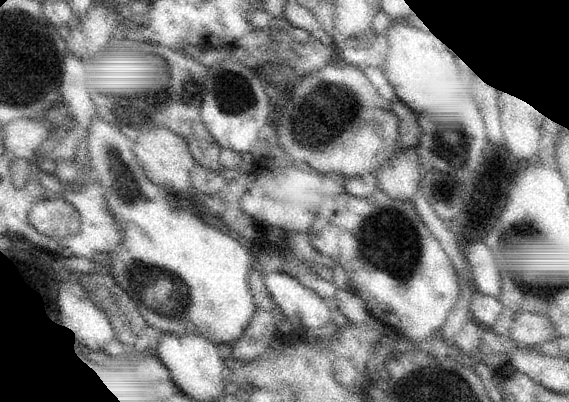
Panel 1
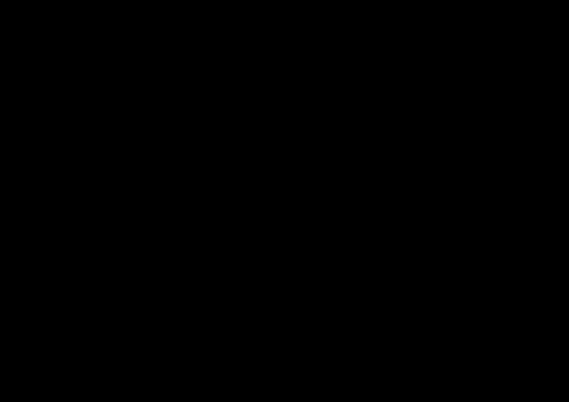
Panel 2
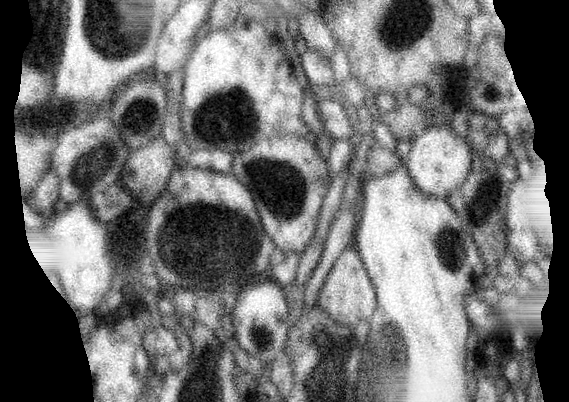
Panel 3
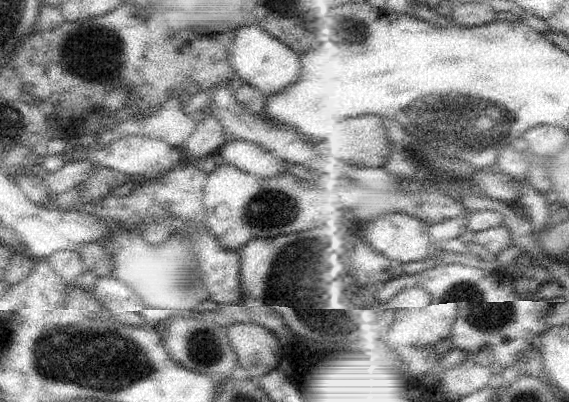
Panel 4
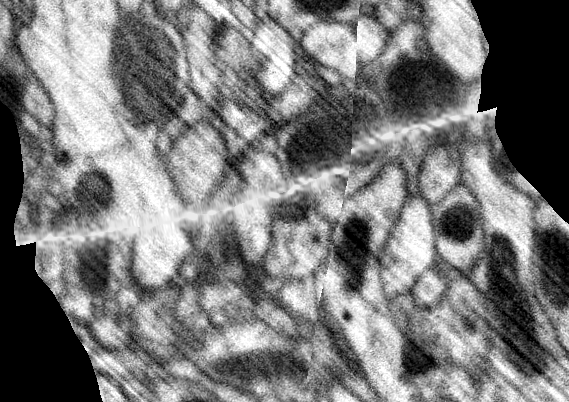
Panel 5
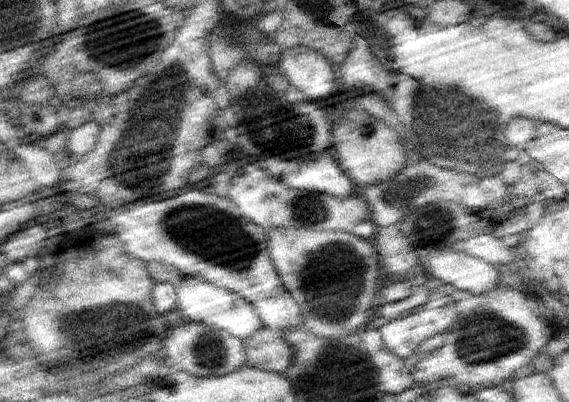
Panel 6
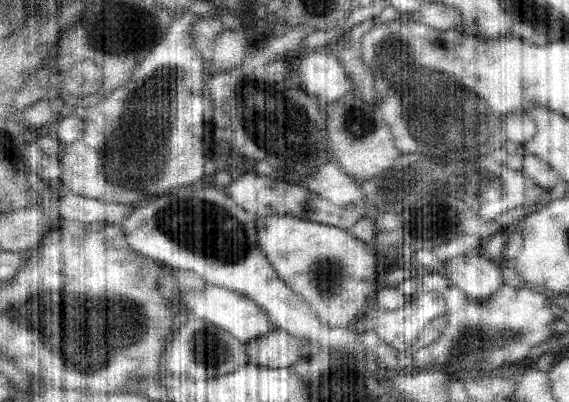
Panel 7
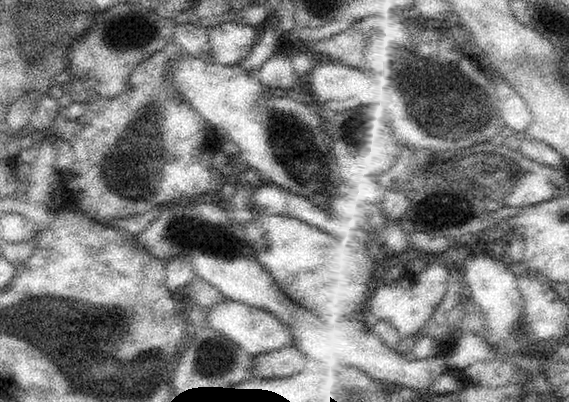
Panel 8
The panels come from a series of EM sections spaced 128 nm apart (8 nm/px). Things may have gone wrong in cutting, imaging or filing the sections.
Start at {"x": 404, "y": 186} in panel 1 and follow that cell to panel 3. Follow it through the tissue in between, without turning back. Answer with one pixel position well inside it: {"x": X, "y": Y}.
{"x": 147, "y": 170}

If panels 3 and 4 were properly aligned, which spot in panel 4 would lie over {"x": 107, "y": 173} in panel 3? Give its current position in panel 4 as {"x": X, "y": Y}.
{"x": 250, "y": 381}

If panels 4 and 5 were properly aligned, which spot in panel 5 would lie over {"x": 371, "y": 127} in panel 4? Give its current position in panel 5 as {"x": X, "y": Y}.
{"x": 177, "y": 142}

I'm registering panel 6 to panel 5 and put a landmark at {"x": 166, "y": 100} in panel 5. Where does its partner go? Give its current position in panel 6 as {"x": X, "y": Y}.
{"x": 437, "y": 144}

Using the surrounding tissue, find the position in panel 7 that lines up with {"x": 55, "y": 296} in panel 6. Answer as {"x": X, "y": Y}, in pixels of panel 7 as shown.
{"x": 47, "y": 291}

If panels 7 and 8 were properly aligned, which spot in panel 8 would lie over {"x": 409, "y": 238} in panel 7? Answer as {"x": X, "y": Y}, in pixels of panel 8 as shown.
{"x": 410, "y": 230}

